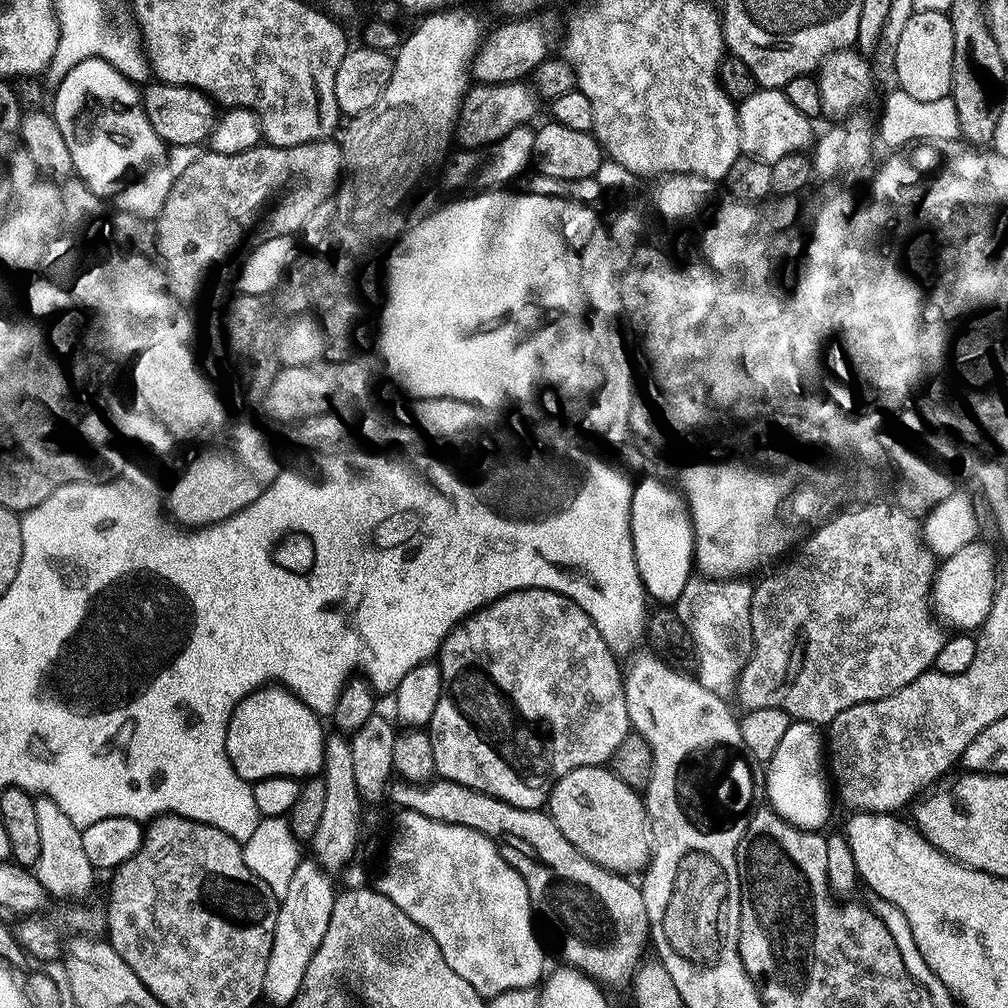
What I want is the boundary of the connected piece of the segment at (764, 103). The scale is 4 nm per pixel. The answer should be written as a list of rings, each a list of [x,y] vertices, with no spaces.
[[[760,88],[754,94],[750,94],[750,98],[739,101],[738,111],[740,150],[745,156],[764,160],[771,165],[778,162],[778,158],[786,158],[786,154],[805,151],[813,143],[813,121],[806,114],[802,114],[802,110],[795,108],[781,89]]]

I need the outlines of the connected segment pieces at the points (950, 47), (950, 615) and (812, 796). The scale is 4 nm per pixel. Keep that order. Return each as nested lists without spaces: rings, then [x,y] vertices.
[[[913,11],[910,22],[902,29],[902,38],[898,38],[896,47],[896,67],[894,80],[897,80],[899,91],[910,94],[910,98],[918,98],[918,102],[934,102],[934,98],[942,98],[952,91],[952,67],[954,66],[954,30],[952,20],[946,12]]]
[[[980,543],[967,544],[955,554],[943,557],[939,561],[936,576],[932,579],[930,603],[935,615],[945,625],[953,624],[956,630],[978,630],[986,622],[986,614],[990,614],[990,606],[994,602],[998,579],[996,560],[992,557],[991,550]]]
[[[793,720],[790,730],[786,730],[786,734],[782,737],[782,743],[778,746],[778,750],[774,754],[774,758],[767,761],[766,768],[768,768],[768,800],[767,803],[770,805],[787,824],[793,824],[796,828],[803,828],[805,830],[820,830],[823,829],[823,824],[828,820],[828,788],[830,792],[830,784],[827,779],[826,781],[820,777],[820,763],[826,760],[826,740],[822,735],[821,729],[817,725],[806,722],[805,720]]]

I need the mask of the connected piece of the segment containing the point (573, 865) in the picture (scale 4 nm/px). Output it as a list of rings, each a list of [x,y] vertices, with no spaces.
[[[399,778],[388,785],[389,801],[397,804],[397,809],[417,811],[418,814],[432,818],[435,822],[464,824],[470,830],[480,831],[486,838],[496,844],[502,858],[522,876],[522,881],[529,891],[533,909],[544,915],[544,920],[556,931],[560,939],[560,952],[571,967],[580,969],[592,980],[601,985],[624,984],[631,981],[636,968],[645,957],[644,943],[650,937],[650,929],[643,902],[641,889],[631,884],[627,875],[611,872],[598,866],[590,858],[586,858],[572,845],[570,838],[558,830],[547,811],[534,808],[515,808],[485,792],[475,792],[473,788],[462,786],[458,782],[450,782],[439,778],[426,784],[409,784]]]

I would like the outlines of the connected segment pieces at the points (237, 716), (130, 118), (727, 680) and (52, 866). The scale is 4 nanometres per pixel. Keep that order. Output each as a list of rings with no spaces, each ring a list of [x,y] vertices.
[[[265,686],[238,702],[226,734],[226,754],[244,780],[257,782],[276,776],[315,777],[324,767],[326,731],[321,717],[283,686]]]
[[[93,58],[91,60],[78,62],[78,66],[71,68],[70,71],[62,78],[62,82],[55,85],[54,92],[56,92],[56,97],[54,97],[53,100],[51,97],[50,111],[52,113],[52,117],[56,119],[58,130],[62,130],[62,138],[66,138],[66,146],[70,146],[72,167],[75,175],[77,177],[80,175],[81,178],[84,179],[81,180],[83,187],[89,188],[96,197],[105,202],[111,202],[111,200],[113,200],[118,207],[124,208],[120,210],[123,210],[125,213],[139,216],[141,218],[159,217],[168,204],[168,195],[172,193],[172,182],[174,177],[167,166],[168,148],[166,147],[164,141],[158,138],[158,134],[154,134],[154,126],[146,118],[146,114],[144,113],[141,89],[137,87],[133,81],[129,80],[127,75],[125,75],[121,69],[115,68],[106,60]]]
[[[689,577],[682,594],[675,600],[674,610],[690,636],[694,638],[700,663],[696,677],[706,690],[729,697],[735,691],[741,670],[753,652],[753,628],[750,622],[753,585],[740,578]]]
[[[40,796],[34,810],[38,814],[38,838],[42,845],[42,854],[38,854],[34,869],[38,882],[52,898],[80,900],[90,895],[98,872],[92,867],[90,858],[86,858],[81,829],[76,828],[70,818],[66,818],[62,806],[55,804],[49,796]]]

